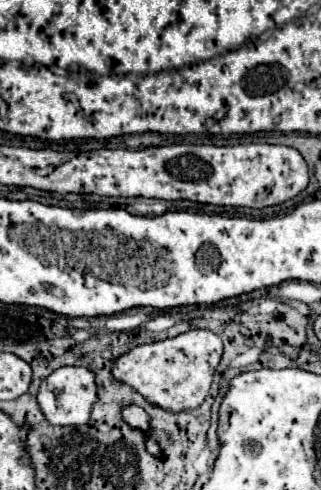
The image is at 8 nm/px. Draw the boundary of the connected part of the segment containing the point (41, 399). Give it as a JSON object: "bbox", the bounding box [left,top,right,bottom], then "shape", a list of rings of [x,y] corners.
{"bbox":[37,366,98,426],"shape":[[[62,366],[54,370],[42,384],[37,394],[37,402],[40,410],[54,426],[80,426],[86,424],[90,418],[92,406],[98,402],[98,386],[96,386],[96,374],[84,366]]]}

